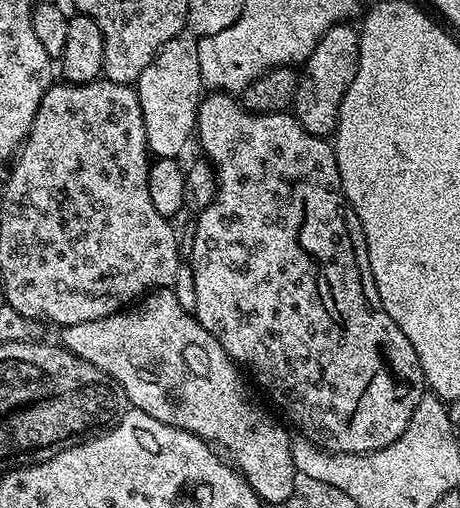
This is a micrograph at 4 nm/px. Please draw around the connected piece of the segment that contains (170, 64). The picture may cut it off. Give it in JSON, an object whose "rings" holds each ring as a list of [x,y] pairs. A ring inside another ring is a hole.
{"rings":[[[191,33],[175,35],[161,48],[157,58],[145,66],[136,81],[135,89],[145,121],[148,151],[158,159],[180,157],[190,138],[192,141],[196,114],[205,88],[198,61],[198,45],[198,37]]]}

